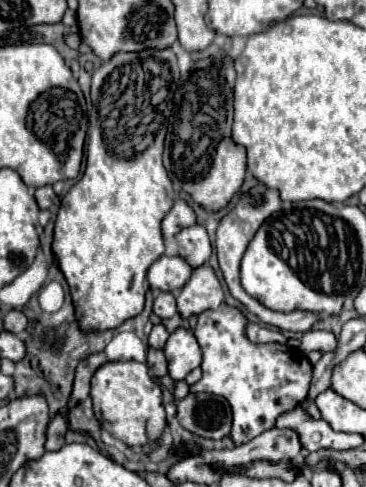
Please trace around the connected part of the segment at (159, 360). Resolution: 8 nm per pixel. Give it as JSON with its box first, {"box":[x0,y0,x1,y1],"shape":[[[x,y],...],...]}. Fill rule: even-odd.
{"box":[147,349,167,377],"shape":[[[149,349],[147,355],[147,365],[153,377],[165,377],[167,375],[167,361],[161,349]]]}

